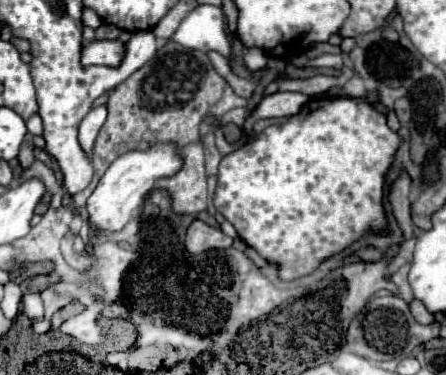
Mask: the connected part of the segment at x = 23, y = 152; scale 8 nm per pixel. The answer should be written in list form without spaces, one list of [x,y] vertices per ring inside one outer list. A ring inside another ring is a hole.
[[[26,135],[24,143],[22,143],[22,147],[20,147],[20,153],[18,153],[18,161],[20,161],[22,169],[28,169],[28,167],[34,163],[34,155],[32,155],[34,145],[32,145],[32,141],[30,141],[28,137],[32,137],[32,135]]]

